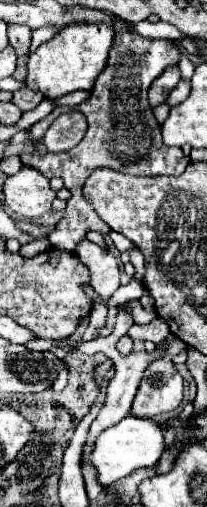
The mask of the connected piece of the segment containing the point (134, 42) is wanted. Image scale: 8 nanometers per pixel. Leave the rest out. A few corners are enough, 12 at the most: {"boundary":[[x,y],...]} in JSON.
{"boundary":[[114,37],[70,151],[20,159],[80,189],[94,169],[180,175],[162,143],[150,83],[174,43]]}

